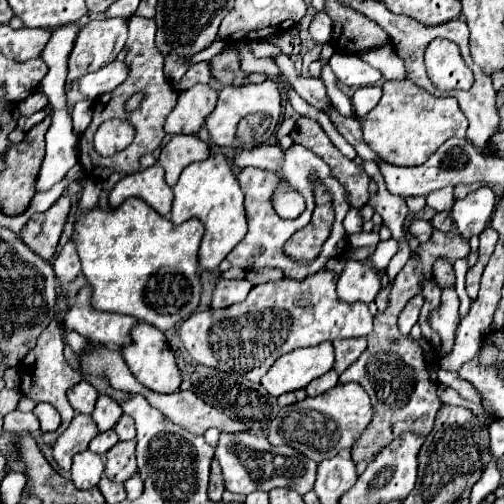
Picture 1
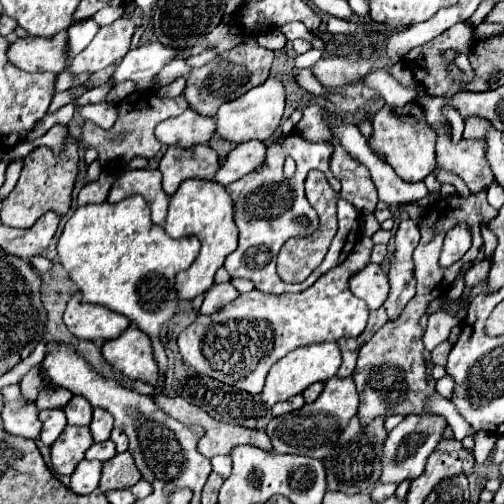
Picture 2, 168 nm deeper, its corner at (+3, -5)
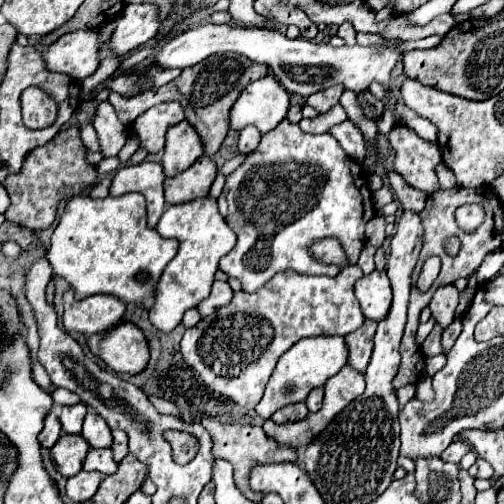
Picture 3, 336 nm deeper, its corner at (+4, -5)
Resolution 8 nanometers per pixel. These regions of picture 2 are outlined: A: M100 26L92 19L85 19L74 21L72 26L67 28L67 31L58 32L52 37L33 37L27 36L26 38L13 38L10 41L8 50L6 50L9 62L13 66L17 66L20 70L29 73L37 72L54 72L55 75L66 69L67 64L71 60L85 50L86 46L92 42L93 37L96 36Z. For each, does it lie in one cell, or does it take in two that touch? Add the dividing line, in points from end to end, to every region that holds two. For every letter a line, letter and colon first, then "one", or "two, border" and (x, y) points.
A: two, border (67, 31), (65, 47), (65, 61), (67, 63)

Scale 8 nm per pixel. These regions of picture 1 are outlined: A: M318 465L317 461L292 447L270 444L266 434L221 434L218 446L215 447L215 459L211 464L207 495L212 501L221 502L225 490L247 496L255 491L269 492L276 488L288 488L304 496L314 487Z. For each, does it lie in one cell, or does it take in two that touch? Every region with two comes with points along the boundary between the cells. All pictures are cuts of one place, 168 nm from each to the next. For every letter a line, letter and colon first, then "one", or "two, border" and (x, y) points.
A: two, border (215, 457), (219, 464), (225, 489)

